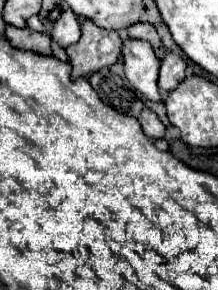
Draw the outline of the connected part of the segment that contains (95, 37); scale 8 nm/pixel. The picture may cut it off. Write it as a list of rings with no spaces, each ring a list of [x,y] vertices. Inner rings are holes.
[[[86,19],[82,23],[80,41],[70,45],[66,53],[72,63],[72,77],[78,79],[116,63],[122,53],[122,39],[116,31],[102,29]]]

